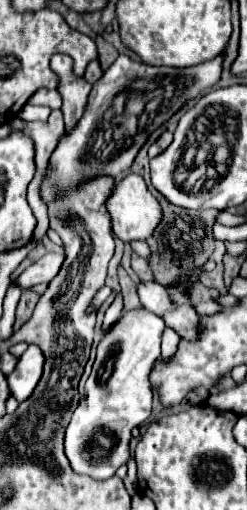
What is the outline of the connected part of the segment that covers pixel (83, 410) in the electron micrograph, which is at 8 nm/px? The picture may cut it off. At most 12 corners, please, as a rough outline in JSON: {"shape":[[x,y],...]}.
{"shape":[[122,312],[66,428],[78,474],[106,480],[152,414],[164,320]]}

